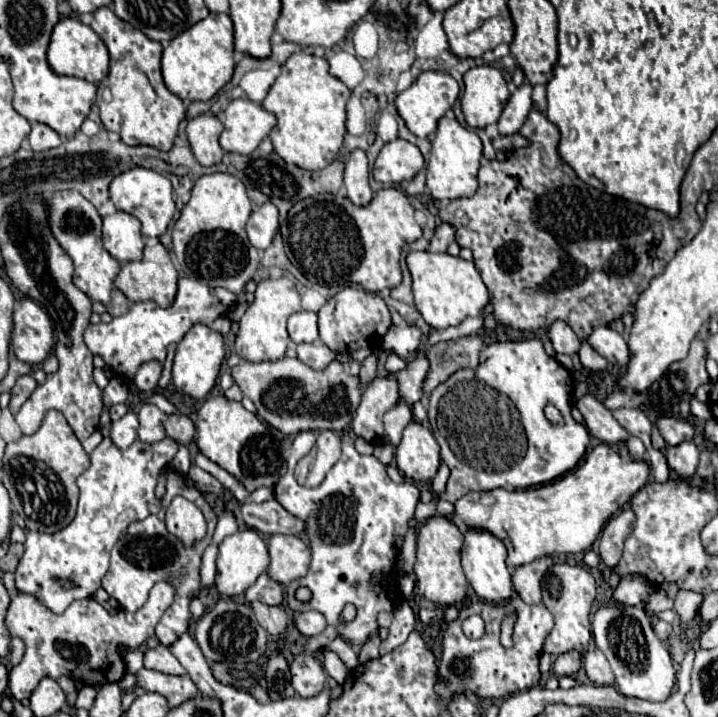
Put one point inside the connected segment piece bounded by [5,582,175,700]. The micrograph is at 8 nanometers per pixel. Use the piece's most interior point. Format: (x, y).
(82, 642)

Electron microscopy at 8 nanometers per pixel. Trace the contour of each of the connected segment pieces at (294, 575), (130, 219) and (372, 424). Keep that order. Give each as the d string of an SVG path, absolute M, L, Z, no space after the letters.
M273 534L269 540L269 576L287 586L293 580L299 580L307 574L311 562L311 550L299 536L285 536Z
M127 212L103 218L103 246L119 262L141 260L145 244L139 220Z
M387 370L379 372L365 388L361 404L351 422L353 432L373 444L385 438L383 414L401 400L399 384L391 378Z

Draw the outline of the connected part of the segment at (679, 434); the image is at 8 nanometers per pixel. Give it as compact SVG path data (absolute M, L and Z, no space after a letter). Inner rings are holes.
M669 416L659 418L657 428L659 428L661 436L665 438L665 442L669 446L679 446L681 442L693 440L693 436L695 436L693 426L689 422L683 422L683 420L677 420L677 418L669 418Z

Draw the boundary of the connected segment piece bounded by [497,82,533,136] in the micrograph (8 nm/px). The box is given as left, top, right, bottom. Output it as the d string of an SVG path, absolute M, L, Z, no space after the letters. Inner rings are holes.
M523 84L521 88L517 88L517 92L511 94L507 106L503 108L503 114L497 122L499 134L501 136L511 136L517 134L523 126L523 122L527 120L527 114L533 108L533 100L531 100L531 84Z

